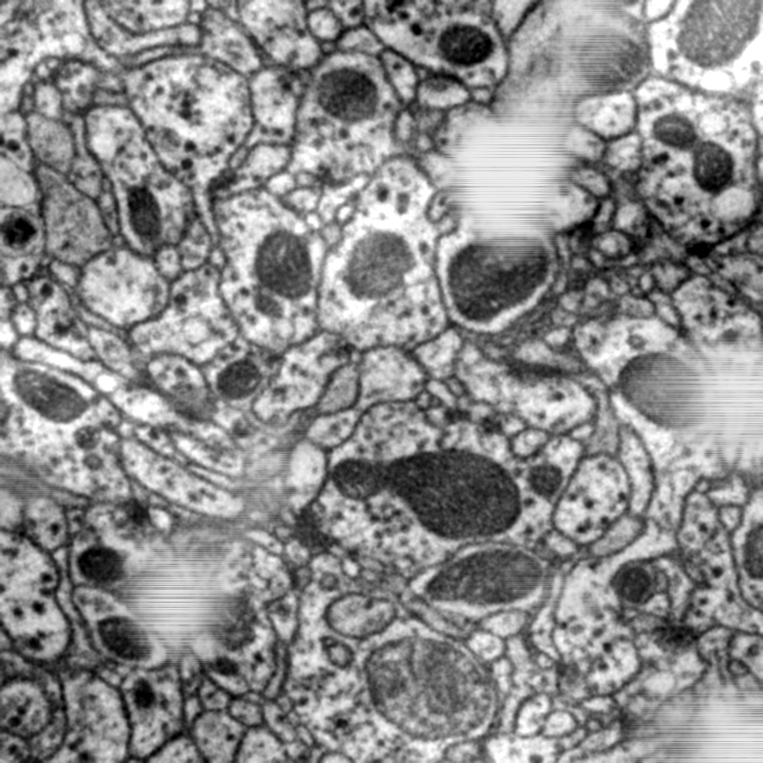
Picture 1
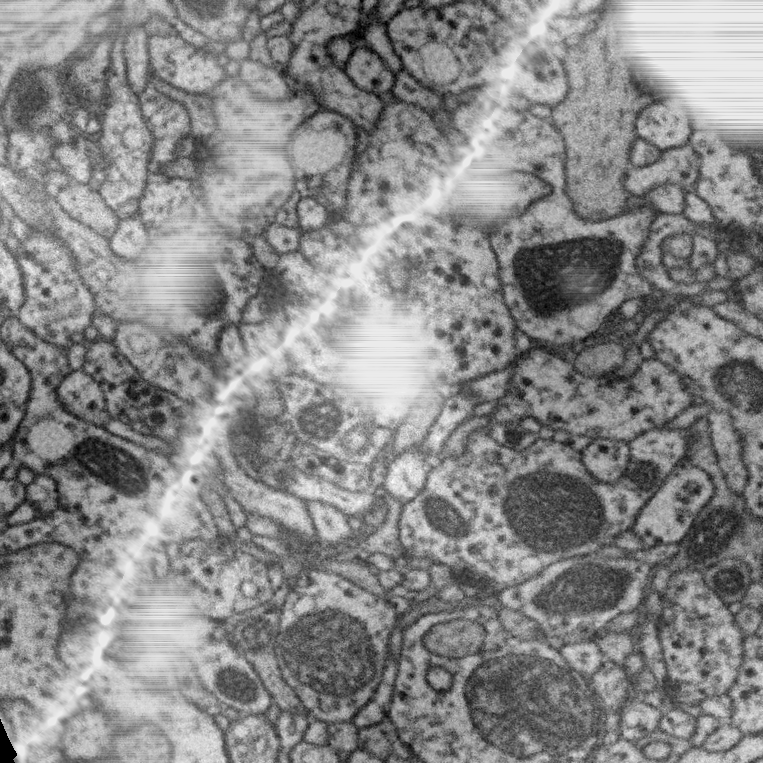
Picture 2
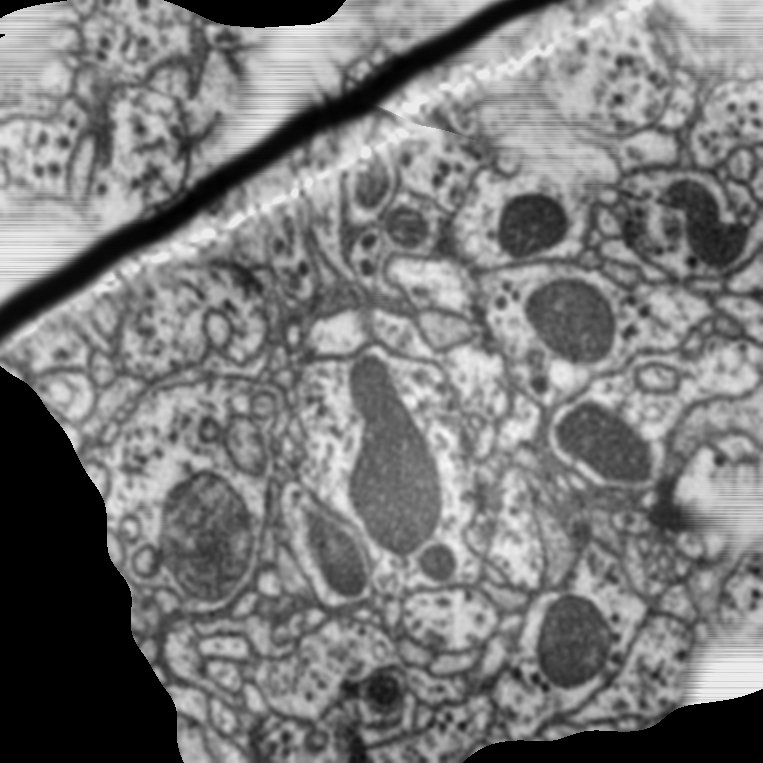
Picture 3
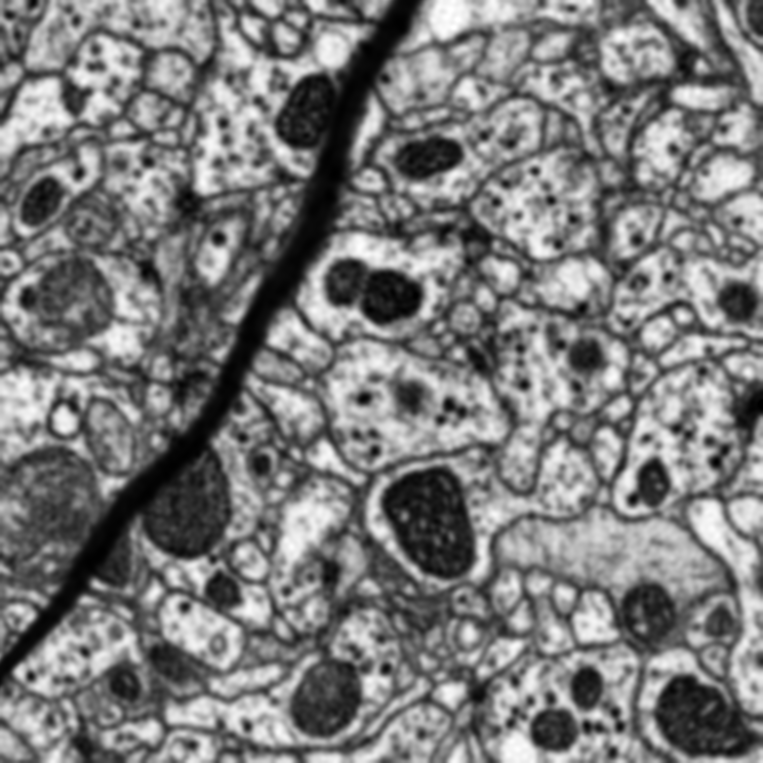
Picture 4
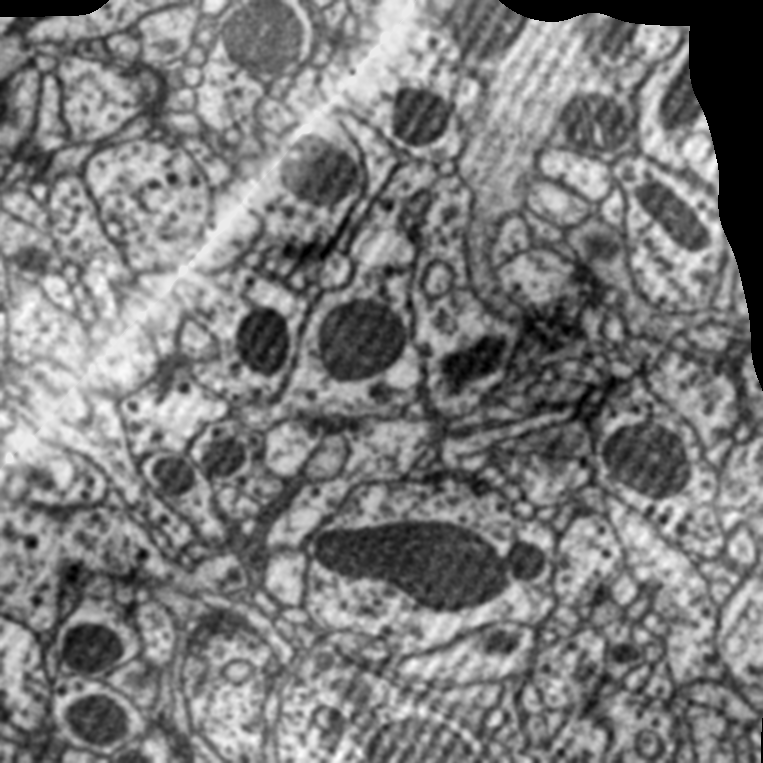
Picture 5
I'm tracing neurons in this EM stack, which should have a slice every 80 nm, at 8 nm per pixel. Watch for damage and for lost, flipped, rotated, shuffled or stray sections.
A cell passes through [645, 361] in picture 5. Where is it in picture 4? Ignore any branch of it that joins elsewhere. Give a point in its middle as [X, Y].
[451, 694]

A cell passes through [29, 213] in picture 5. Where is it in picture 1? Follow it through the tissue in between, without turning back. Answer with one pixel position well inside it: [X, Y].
[47, 101]

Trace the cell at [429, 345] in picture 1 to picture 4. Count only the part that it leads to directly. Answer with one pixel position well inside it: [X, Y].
[322, 456]

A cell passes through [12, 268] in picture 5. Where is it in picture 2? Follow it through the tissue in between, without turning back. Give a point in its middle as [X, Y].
[79, 201]

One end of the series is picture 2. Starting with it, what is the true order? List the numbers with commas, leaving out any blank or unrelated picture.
2, 4, 1, 3, 5

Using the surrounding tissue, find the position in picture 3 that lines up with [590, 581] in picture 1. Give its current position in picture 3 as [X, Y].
[369, 647]

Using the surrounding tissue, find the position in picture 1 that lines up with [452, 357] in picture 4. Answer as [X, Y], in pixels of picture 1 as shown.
[341, 222]

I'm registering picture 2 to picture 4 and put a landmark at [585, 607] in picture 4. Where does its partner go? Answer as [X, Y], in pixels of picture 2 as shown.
[653, 129]

